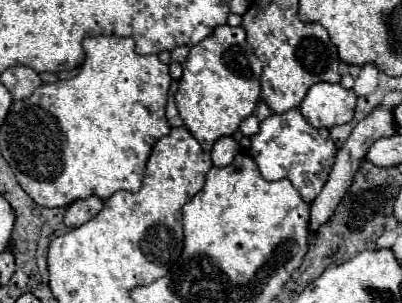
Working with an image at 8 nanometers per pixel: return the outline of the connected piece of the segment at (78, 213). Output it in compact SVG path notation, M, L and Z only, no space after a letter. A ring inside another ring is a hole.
M88 197L88 199L82 199L82 201L74 201L72 205L68 205L66 209L66 215L64 215L64 225L68 229L74 229L74 227L80 227L82 223L90 221L94 215L98 215L98 211L104 207L104 203L98 199L98 197Z

